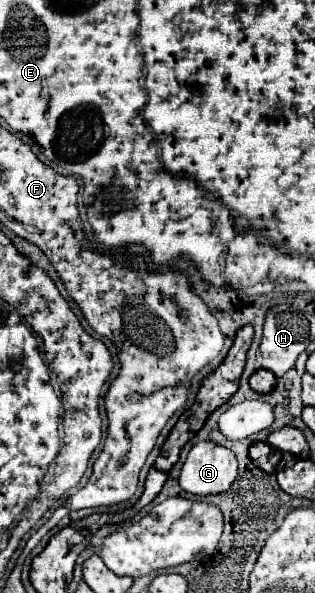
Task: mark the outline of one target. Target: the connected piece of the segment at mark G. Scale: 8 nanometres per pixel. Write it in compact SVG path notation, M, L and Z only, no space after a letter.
M199 442L191 448L179 476L185 492L211 496L223 494L237 478L235 454L215 442Z

